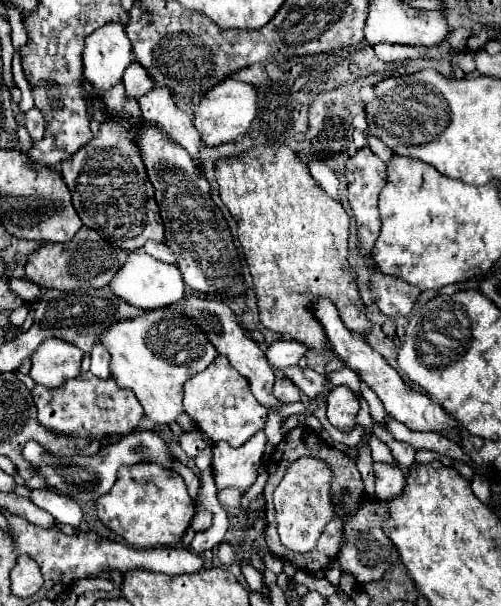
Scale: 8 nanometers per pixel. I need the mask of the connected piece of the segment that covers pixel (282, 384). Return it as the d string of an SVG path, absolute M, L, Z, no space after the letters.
M277 378L273 394L279 402L299 402L301 400L301 390L289 378Z

